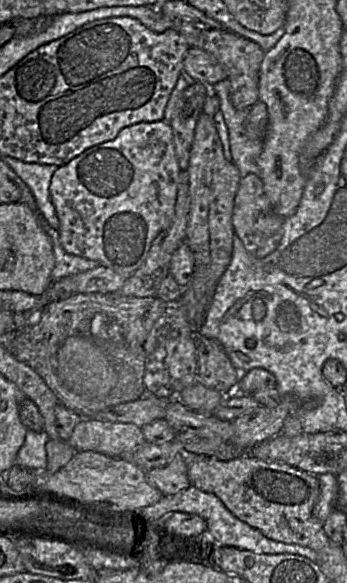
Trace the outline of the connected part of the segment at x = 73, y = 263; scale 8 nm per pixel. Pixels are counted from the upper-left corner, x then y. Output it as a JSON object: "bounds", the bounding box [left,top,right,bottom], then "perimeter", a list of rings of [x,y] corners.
{"bounds":[40,217,100,281],"perimeter":[[[41,217],[40,223],[52,243],[55,266],[51,274],[51,281],[56,281],[67,275],[85,272],[100,266],[100,263],[97,261],[67,253],[61,245],[59,232],[51,228]]]}

